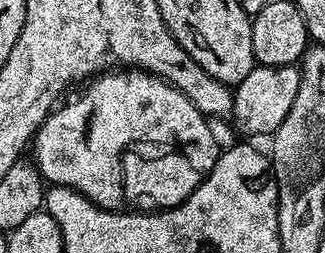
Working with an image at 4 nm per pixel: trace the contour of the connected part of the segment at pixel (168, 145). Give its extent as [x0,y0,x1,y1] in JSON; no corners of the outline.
[31,68,219,212]

